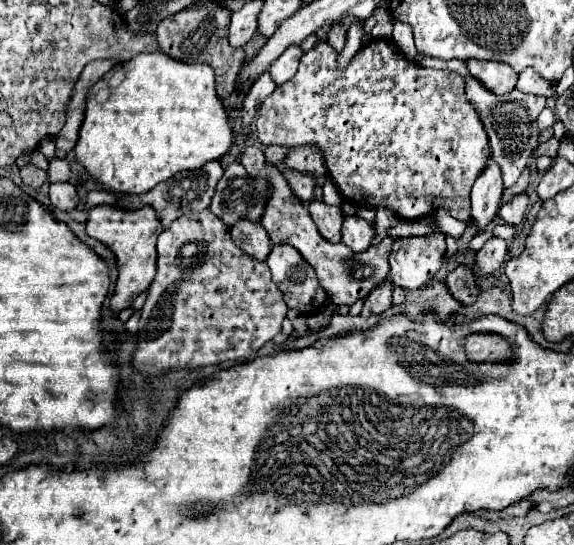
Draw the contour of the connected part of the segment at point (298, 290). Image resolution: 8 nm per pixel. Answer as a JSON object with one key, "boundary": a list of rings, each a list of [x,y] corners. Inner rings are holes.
{"boundary":[[[289,244],[273,246],[267,256],[273,282],[283,292],[285,304],[303,314],[317,314],[327,302],[325,290],[319,286],[315,270]]]}

